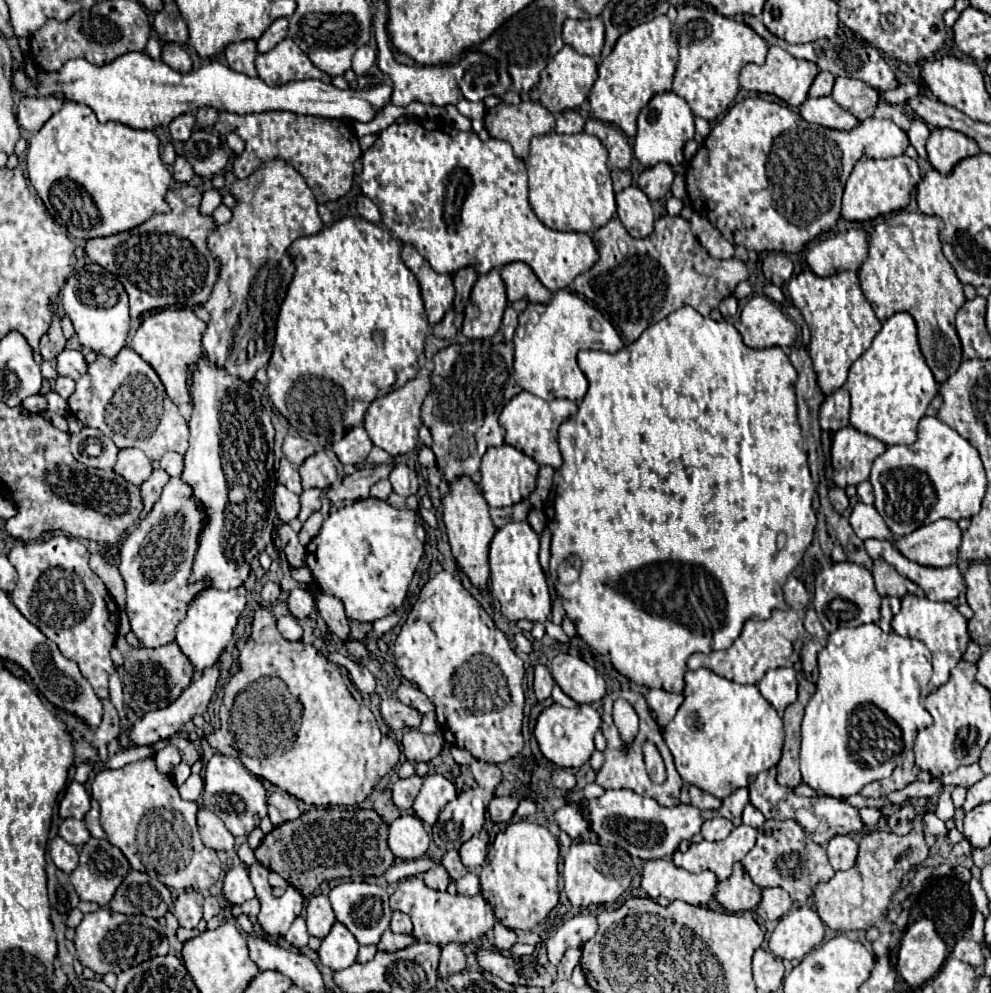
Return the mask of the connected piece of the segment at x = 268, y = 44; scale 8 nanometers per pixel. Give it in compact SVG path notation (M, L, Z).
M281 17L281 19L277 19L277 21L263 33L263 37L257 41L259 53L271 51L271 49L273 49L279 41L283 41L285 37L287 37L287 19Z

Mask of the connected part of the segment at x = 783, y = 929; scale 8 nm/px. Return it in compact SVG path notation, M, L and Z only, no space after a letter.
M797 907L779 919L769 937L769 951L781 959L803 959L825 937L825 925L817 911L809 907Z

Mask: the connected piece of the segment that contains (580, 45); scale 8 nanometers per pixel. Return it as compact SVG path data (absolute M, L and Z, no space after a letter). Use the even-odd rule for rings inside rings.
M591 17L585 21L567 19L563 25L563 41L581 55L597 59L603 49L603 39L605 39L605 29L599 17Z

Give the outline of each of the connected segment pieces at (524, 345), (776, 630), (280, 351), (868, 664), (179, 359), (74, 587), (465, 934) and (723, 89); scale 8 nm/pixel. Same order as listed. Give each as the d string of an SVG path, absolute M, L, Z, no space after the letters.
M559 289L553 293L551 301L545 303L529 303L527 313L537 311L539 321L535 325L523 323L513 339L515 343L515 381L529 393L541 399L557 399L565 397L571 401L581 401L587 393L587 379L577 365L577 353L581 349L597 349L615 353L623 349L623 341L615 327L587 301L577 297L567 289Z
M795 609L773 611L767 621L749 619L741 631L741 635L733 641L733 645L725 651L711 651L709 655L695 653L689 657L689 669L707 667L709 671L735 681L735 683L759 683L769 669L777 667L793 667L799 661L803 647L803 617Z
M345 217L335 221L329 227L323 227L319 233L309 235L309 237L299 237L291 247L289 247L289 257L295 263L295 275L289 283L287 295L281 303L279 317L277 317L277 327L275 327L275 343L273 343L273 355L267 365L267 377L269 377L269 399L275 405L275 409L297 429L303 433L313 433L319 437L331 437L335 429L349 429L355 425L363 423L363 415L369 407L369 403L377 397L387 395L389 391L403 387L407 381L415 379L419 371L417 357L424 352L425 333L429 329L429 323L425 319L425 309L423 309L423 299L419 291L419 283L415 275L403 265L399 257L399 245L391 241L389 231L385 227L367 223L365 219L359 217Z
M875 623L859 625L859 627L853 627L853 629L841 627L839 631L831 633L825 649L819 653L819 681L817 681L817 691L811 697L809 705L805 707L805 717L803 717L803 725L801 725L801 733L803 733L803 739L801 739L801 779L803 779L803 783L809 785L811 789L815 789L817 793L839 797L839 799L847 799L847 797L859 793L865 785L891 775L893 769L895 769L895 765L897 765L897 759L899 759L899 755L901 755L901 751L905 747L905 735L913 735L913 739L915 739L915 735L917 735L917 731L921 727L925 727L925 725L929 727L933 723L933 717L921 705L921 698L933 692L929 687L931 677L933 677L931 651L927 651L927 647L923 643L919 643L917 639L901 637L897 633L883 633L881 627L875 625Z
M161 309L161 311L147 315L143 319L141 327L137 329L137 333L133 335L131 347L143 359L147 359L147 363L151 363L151 367L159 375L169 399L175 405L191 401L189 391L187 391L187 369L189 369L189 365L199 363L203 357L201 337L203 337L205 329L207 329L207 325L191 309L173 309L173 311Z
M53 535L31 543L15 545L9 561L19 573L17 587L11 593L13 605L43 635L57 643L59 651L79 663L99 699L109 699L107 679L115 669L109 649L117 639L119 609L103 581L89 569L89 551L73 537Z
M407 877L399 881L397 891L391 895L391 909L403 911L411 917L413 935L417 941L437 943L439 947L445 947L451 941L459 945L475 943L495 925L491 905L481 895L463 897L463 895L449 895L447 891L435 891L429 889L421 877Z
M679 7L673 33L679 45L679 63L673 79L673 93L683 97L691 111L707 121L717 119L733 103L739 91L739 71L747 63L763 63L769 45L745 23L719 15L717 11L701 11L697 7Z

